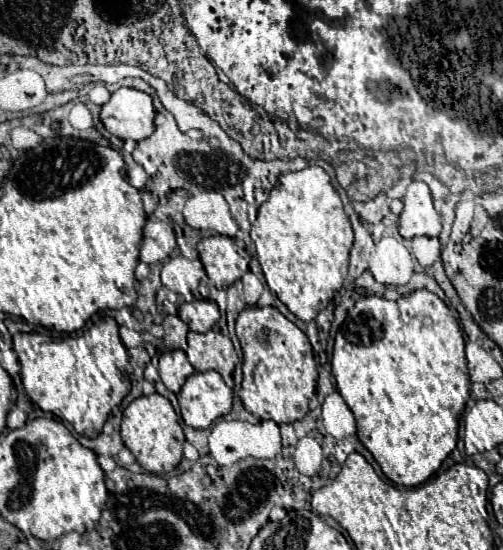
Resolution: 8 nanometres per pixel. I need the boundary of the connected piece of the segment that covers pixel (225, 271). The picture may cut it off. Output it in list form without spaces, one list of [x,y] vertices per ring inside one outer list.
[[[209,236],[197,246],[205,272],[217,288],[227,288],[249,270],[251,256],[229,236]]]

